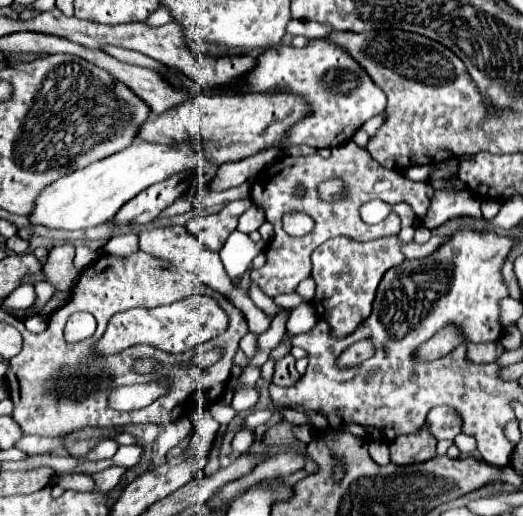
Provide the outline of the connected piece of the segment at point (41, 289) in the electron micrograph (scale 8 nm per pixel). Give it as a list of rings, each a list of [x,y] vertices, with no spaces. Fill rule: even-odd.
[[[38,282],[34,288],[36,288],[36,296],[38,296],[38,300],[36,300],[36,304],[32,306],[32,310],[40,310],[40,308],[48,302],[48,298],[54,294],[54,292],[52,292],[54,288],[52,288],[50,284],[46,286],[46,282]]]

